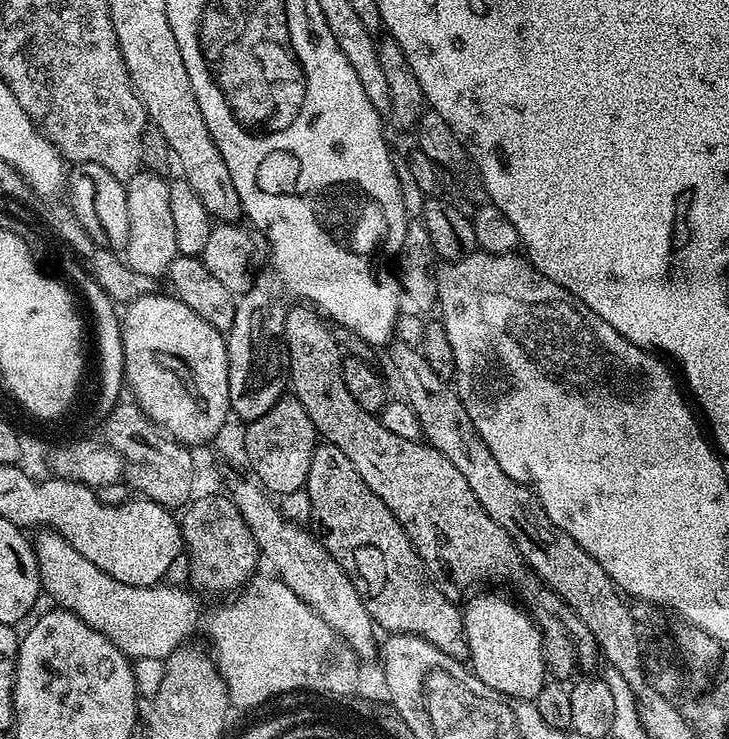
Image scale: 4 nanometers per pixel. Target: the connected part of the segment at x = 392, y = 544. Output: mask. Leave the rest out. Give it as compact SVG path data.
M317 443L314 458L310 462L306 491L312 507L312 520L320 527L319 535L325 550L334 557L338 566L342 566L350 582L354 582L354 590L358 590L373 625L386 628L386 632L390 634L405 632L411 636L421 636L426 642L438 646L438 650L450 654L456 660L467 661L468 643L464 637L464 617L461 609L456 609L457 605L448 600L446 594L442 594L440 585L429 576L416 547L410 542L406 530L402 530L398 518L394 518L386 502L382 502L382 498L378 498L378 494L374 494L374 490L370 490L366 482L362 482L350 458L346 458L346 454L342 454L342 450L338 450L333 444Z

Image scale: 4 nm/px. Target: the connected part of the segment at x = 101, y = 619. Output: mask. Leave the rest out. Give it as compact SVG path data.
M51 530L37 531L32 549L38 562L40 583L43 591L52 595L51 603L82 618L98 634L106 634L133 661L142 658L165 661L174 649L193 639L200 624L200 604L195 591L163 582L151 588L118 582L118 578L110 578L110 574L98 570L66 538Z

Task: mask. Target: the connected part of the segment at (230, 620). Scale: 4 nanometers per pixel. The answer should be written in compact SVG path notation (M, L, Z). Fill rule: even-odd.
M267 575L253 576L231 599L217 603L220 605L204 620L204 632L212 643L210 652L228 687L229 701L235 707L256 708L283 692L350 695L360 680L357 657L290 586Z

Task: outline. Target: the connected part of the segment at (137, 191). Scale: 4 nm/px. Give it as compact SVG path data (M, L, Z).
M141 170L134 178L126 181L126 210L130 214L130 234L122 250L124 263L138 274L159 281L167 277L168 267L177 256L176 239L174 238L174 218L170 214L169 181L161 173Z

